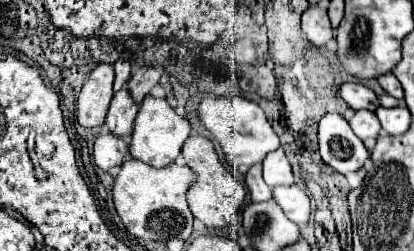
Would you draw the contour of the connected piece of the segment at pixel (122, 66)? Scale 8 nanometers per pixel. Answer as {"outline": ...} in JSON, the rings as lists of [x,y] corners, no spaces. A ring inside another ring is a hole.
{"outline":[[[118,59],[114,63],[114,73],[116,73],[116,79],[114,79],[114,91],[122,89],[130,77],[130,63],[126,59]]]}

